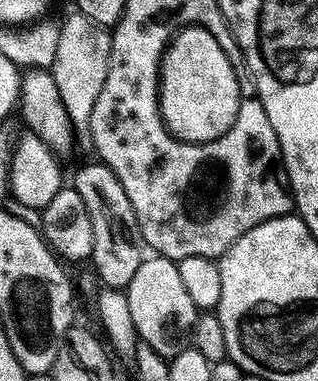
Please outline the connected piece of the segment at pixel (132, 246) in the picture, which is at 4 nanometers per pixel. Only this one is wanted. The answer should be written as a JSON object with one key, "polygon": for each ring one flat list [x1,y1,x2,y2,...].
{"polygon":[[91,160,74,174,72,185,80,192,80,200,88,208,88,216,92,216,92,270,100,279,103,287,124,288,136,276,136,268,140,268,144,257,142,233,136,220,136,212,132,212,132,200,128,200,128,192,124,192,124,184,116,180,116,172,105,166,103,162]]}

